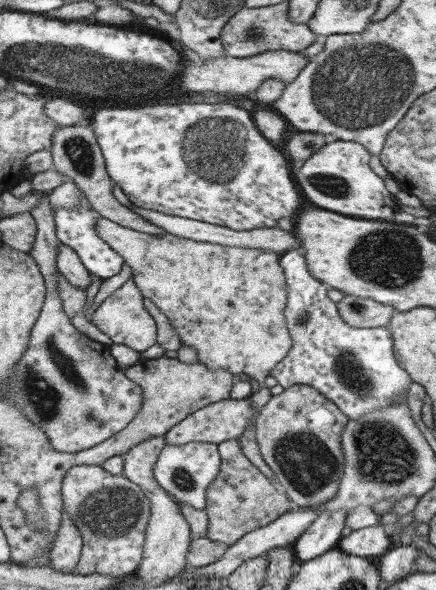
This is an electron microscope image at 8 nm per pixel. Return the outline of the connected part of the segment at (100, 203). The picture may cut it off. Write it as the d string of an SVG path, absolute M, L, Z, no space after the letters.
M87 117L69 126L59 126L51 134L50 154L53 170L72 181L88 200L91 210L99 217L109 219L119 226L130 228L137 232L161 236L166 232L158 226L149 224L146 220L138 218L134 212L121 206L121 203L112 195L112 182L105 170L104 160L97 144L95 135Z

